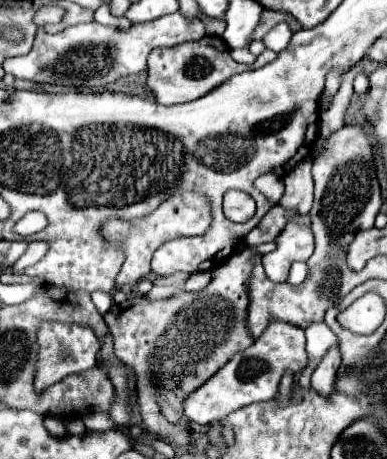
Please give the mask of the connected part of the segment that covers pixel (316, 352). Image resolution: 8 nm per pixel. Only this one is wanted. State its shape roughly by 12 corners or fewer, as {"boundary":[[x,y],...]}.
{"boundary":[[325,322],[305,330],[309,364],[299,382],[311,388],[309,378],[323,354],[339,340]]}

